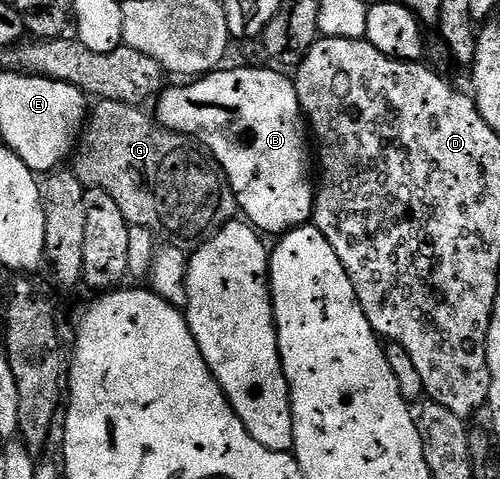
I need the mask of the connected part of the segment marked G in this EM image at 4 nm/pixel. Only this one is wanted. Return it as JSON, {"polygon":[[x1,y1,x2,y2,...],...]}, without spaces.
{"polygon":[[99,100,95,105,98,106,95,109,93,106,85,118,84,128,73,150,72,172,87,189,108,191,130,226,144,227,155,235,167,233,171,242,182,247,197,247,207,235,239,216,238,201,225,173,198,142,191,141,183,133,163,129,151,114,149,117,145,113,145,108,123,101]]}

